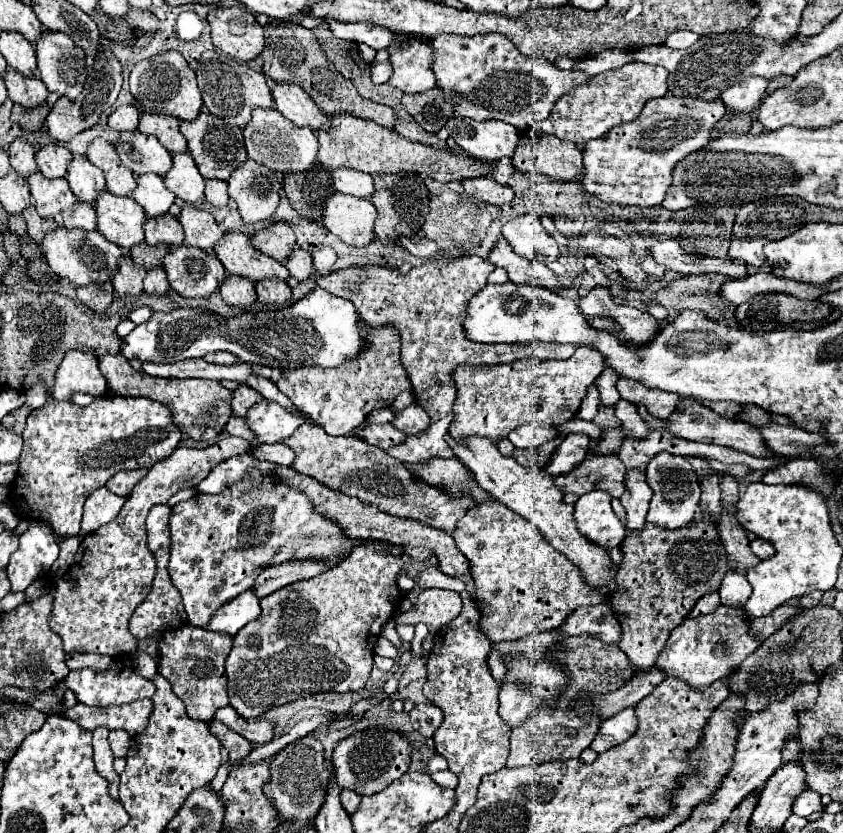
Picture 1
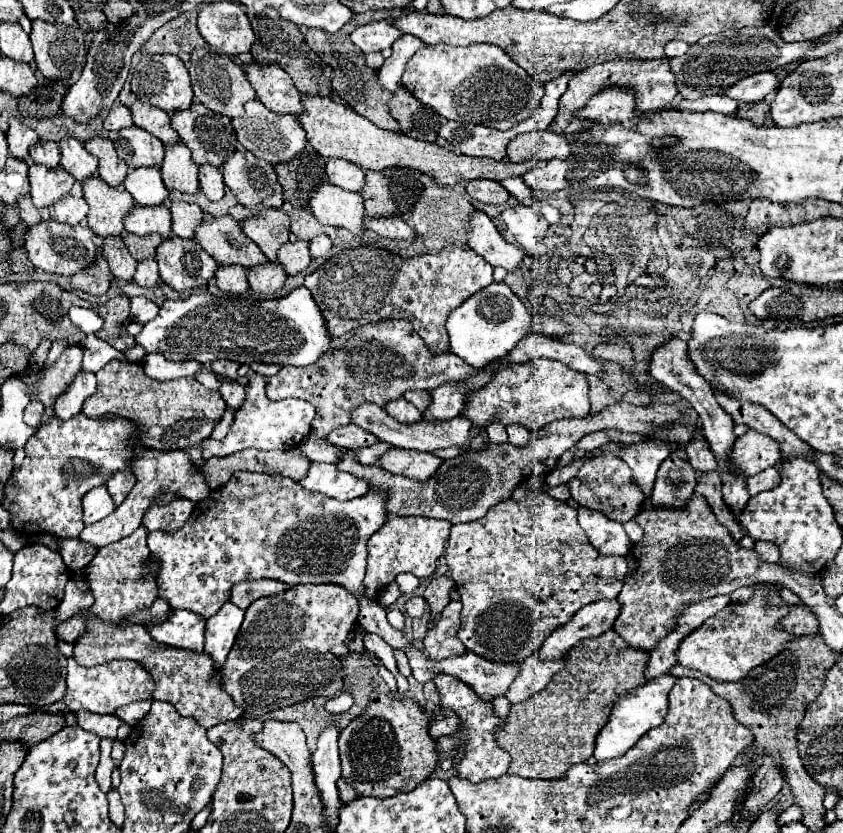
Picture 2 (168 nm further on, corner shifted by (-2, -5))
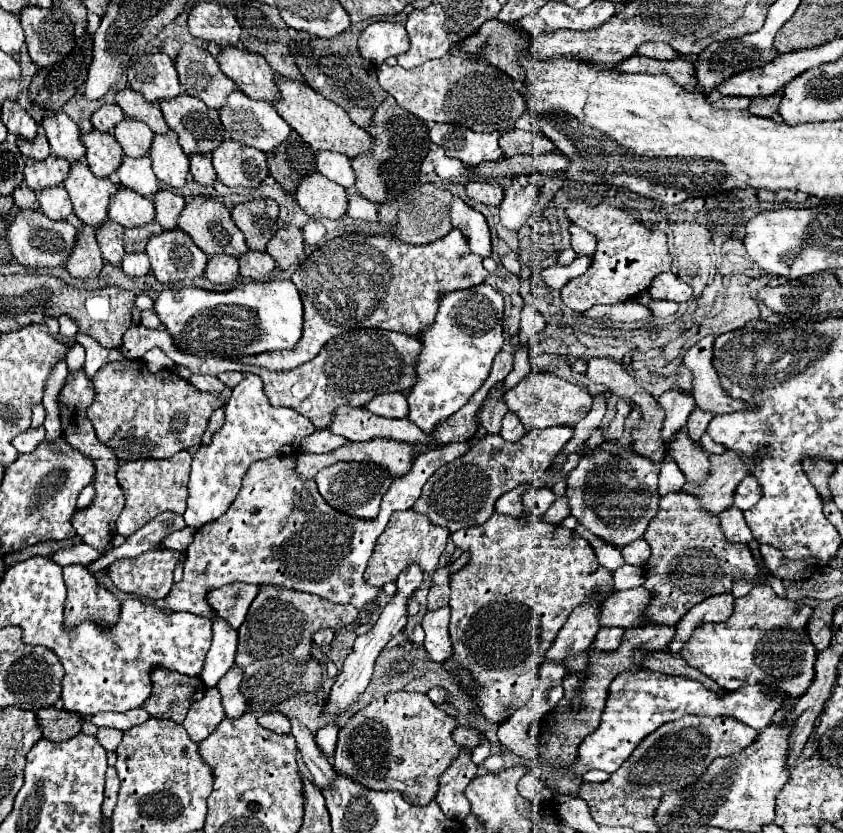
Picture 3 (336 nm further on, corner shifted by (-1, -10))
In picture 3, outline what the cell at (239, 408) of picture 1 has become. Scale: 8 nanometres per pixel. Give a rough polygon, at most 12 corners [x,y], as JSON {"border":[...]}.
{"border":[[193,374],[189,380],[195,388],[211,394],[225,390],[217,376]]}

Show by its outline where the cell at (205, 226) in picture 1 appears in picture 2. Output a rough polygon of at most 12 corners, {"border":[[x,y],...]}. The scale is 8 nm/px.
{"border":[[172,201],[174,235],[192,239],[202,209],[196,203]]}

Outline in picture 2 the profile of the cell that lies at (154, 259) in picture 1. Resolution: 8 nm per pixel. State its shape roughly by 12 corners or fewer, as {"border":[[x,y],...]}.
{"border":[[124,235],[130,255],[140,259],[154,259],[162,237]]}

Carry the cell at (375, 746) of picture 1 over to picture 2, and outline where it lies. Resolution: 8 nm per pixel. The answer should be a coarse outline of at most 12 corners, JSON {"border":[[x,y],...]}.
{"border":[[372,693],[340,731],[358,795],[412,791],[438,765],[432,713]]}

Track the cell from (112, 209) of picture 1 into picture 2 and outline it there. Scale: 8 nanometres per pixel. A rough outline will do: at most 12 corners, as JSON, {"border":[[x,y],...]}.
{"border":[[98,175],[84,179],[90,207],[88,227],[96,235],[118,237],[124,215],[134,207],[122,185]]}

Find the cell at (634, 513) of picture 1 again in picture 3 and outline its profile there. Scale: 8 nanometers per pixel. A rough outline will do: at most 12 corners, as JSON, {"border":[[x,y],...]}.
{"border":[[667,390],[657,402],[665,410],[661,438],[669,448],[695,408],[693,396]]}

